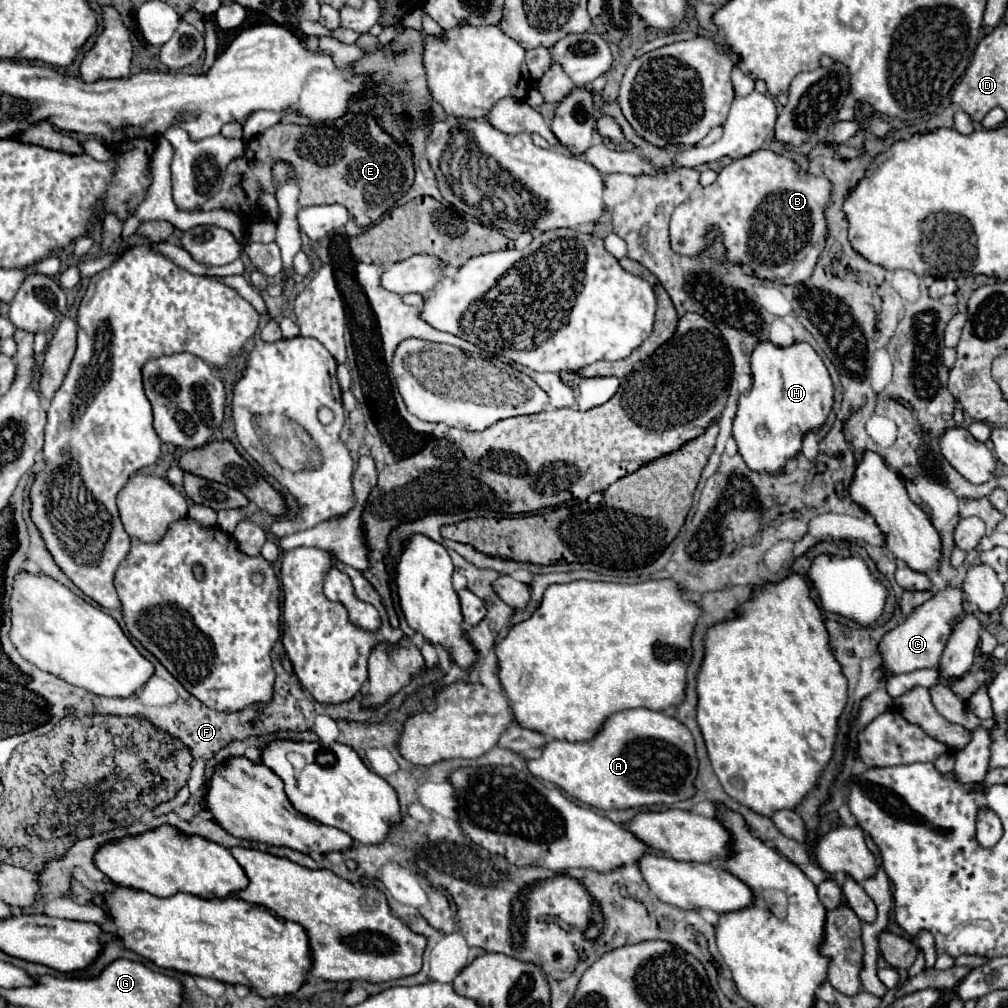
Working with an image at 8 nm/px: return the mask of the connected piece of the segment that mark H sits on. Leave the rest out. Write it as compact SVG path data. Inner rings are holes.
M771 342L759 344L759 348L755 348L755 352L751 354L751 378L753 378L751 388L739 396L739 408L733 422L733 438L749 470L779 474L785 468L787 460L795 458L801 452L801 438L825 424L833 408L835 388L823 360L805 342L797 342L789 348L779 348Z

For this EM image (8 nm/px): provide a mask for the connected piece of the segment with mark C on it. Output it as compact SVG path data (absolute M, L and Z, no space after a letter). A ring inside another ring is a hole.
M949 584L945 590L933 594L923 606L919 606L901 626L885 634L885 638L879 644L885 674L903 674L913 672L921 668L937 668L943 648L953 632L955 620L963 614L963 590L957 584Z

